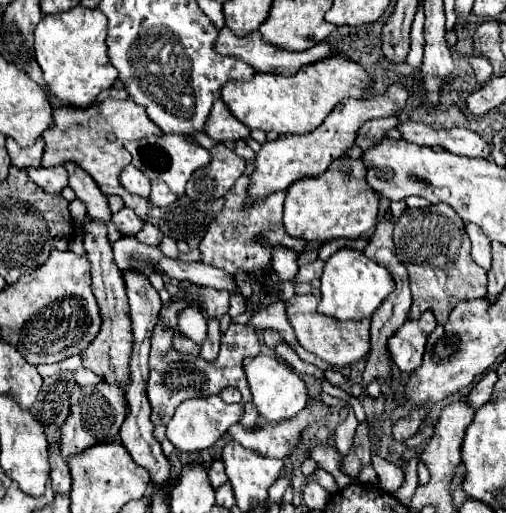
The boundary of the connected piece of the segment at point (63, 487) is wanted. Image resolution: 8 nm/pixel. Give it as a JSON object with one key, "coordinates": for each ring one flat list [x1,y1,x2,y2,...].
{"coordinates":[[60,441,50,443,50,479,52,479,52,489,60,495,70,493,70,471,68,465,60,457]]}

